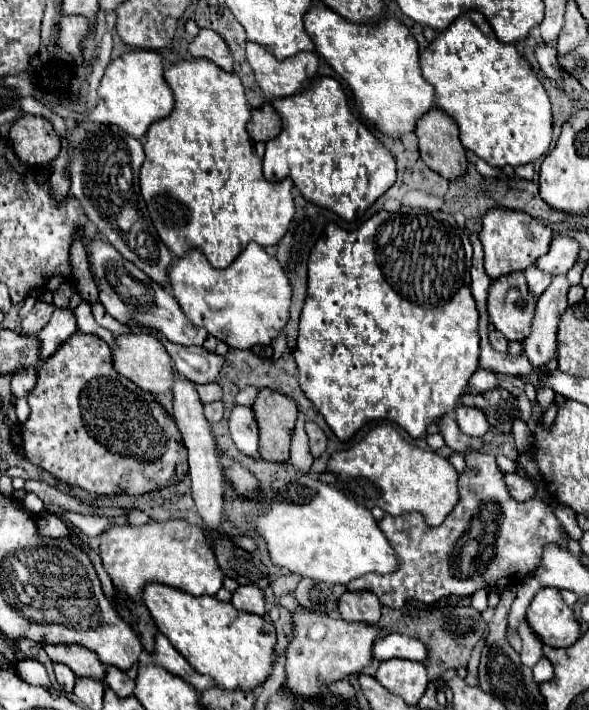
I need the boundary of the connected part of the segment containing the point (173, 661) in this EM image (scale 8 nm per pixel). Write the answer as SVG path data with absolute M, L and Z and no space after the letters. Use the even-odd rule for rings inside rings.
M162 634L156 636L156 648L154 648L152 658L154 658L156 664L164 666L164 668L170 670L172 674L180 676L184 682L188 682L190 686L194 686L196 692L202 692L202 690L206 690L208 686L214 686L214 678L202 676L200 672L196 672L196 670L180 656L180 652L166 640L166 636L162 636Z

